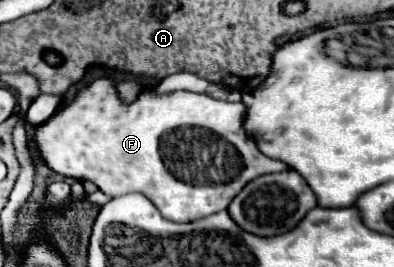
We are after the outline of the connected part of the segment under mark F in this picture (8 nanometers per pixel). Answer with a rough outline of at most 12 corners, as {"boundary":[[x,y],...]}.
{"boundary":[[97,78],[33,140],[53,172],[163,218],[289,170],[247,106]]}

